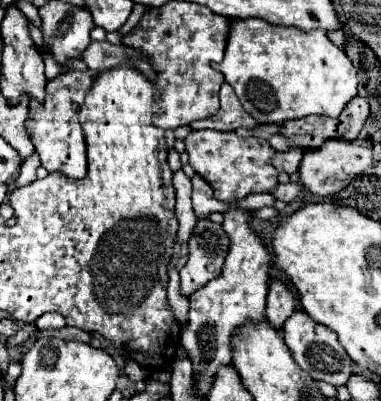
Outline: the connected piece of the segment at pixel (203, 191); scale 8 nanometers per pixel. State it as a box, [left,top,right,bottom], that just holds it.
[191,175,229,219]

